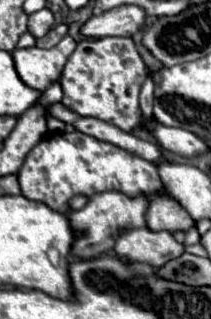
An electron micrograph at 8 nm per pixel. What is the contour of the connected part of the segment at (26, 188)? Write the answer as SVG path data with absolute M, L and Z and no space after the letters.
M57 132L47 134L37 146L31 148L27 154L23 166L17 172L21 194L27 200L43 202L55 212L67 212L69 200L77 194L81 196L93 196L97 192L105 190L117 190L125 196L145 196L147 198L147 214L145 222L147 228L153 232L167 230L171 234L175 232L187 232L191 226L195 226L195 220L187 214L187 210L175 202L165 192L165 186L157 174L155 164L115 146L109 142L101 142L93 136L87 136L83 132Z

